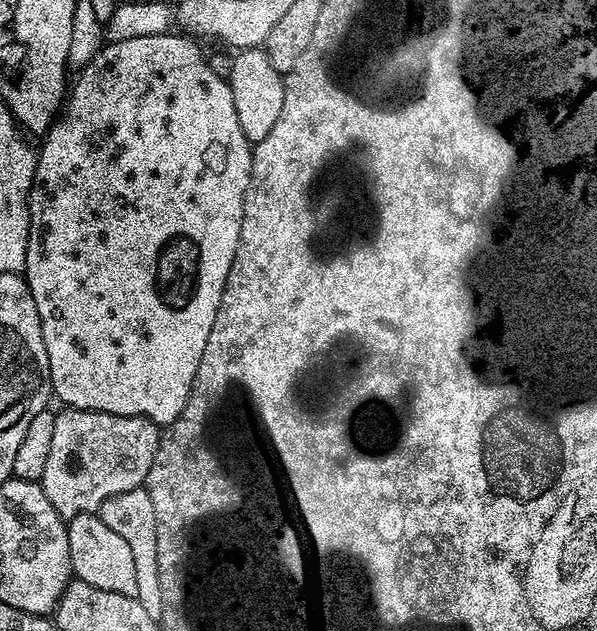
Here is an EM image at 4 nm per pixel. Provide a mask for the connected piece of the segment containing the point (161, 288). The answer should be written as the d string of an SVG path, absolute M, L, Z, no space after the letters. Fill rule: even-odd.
M184 34L172 35L105 43L104 49L85 68L79 69L77 76L80 77L73 88L71 85L62 111L52 127L43 133L41 140L44 141L38 144L34 182L28 195L30 230L22 273L34 298L34 306L38 306L42 342L46 346L46 358L50 358L53 397L69 408L144 416L157 426L175 422L192 392L198 362L202 362L202 350L206 350L206 338L210 338L226 278L238 250L238 234L244 217L244 193L252 181L253 145L246 134L242 134L238 110L234 110L234 94L228 81L218 78L218 74L210 70L205 53L200 53L195 39Z

